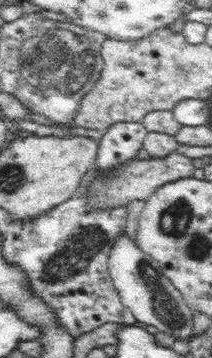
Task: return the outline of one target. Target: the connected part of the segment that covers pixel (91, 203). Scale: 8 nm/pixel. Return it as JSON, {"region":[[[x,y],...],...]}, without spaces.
{"region":[[[172,152],[164,157],[151,157],[150,160],[139,160],[138,156],[118,163],[115,167],[98,169],[93,166],[84,176],[78,194],[85,198],[85,206],[89,212],[126,208],[134,200],[147,200],[154,191],[164,184],[179,178],[192,177],[195,170],[192,159]]]}

